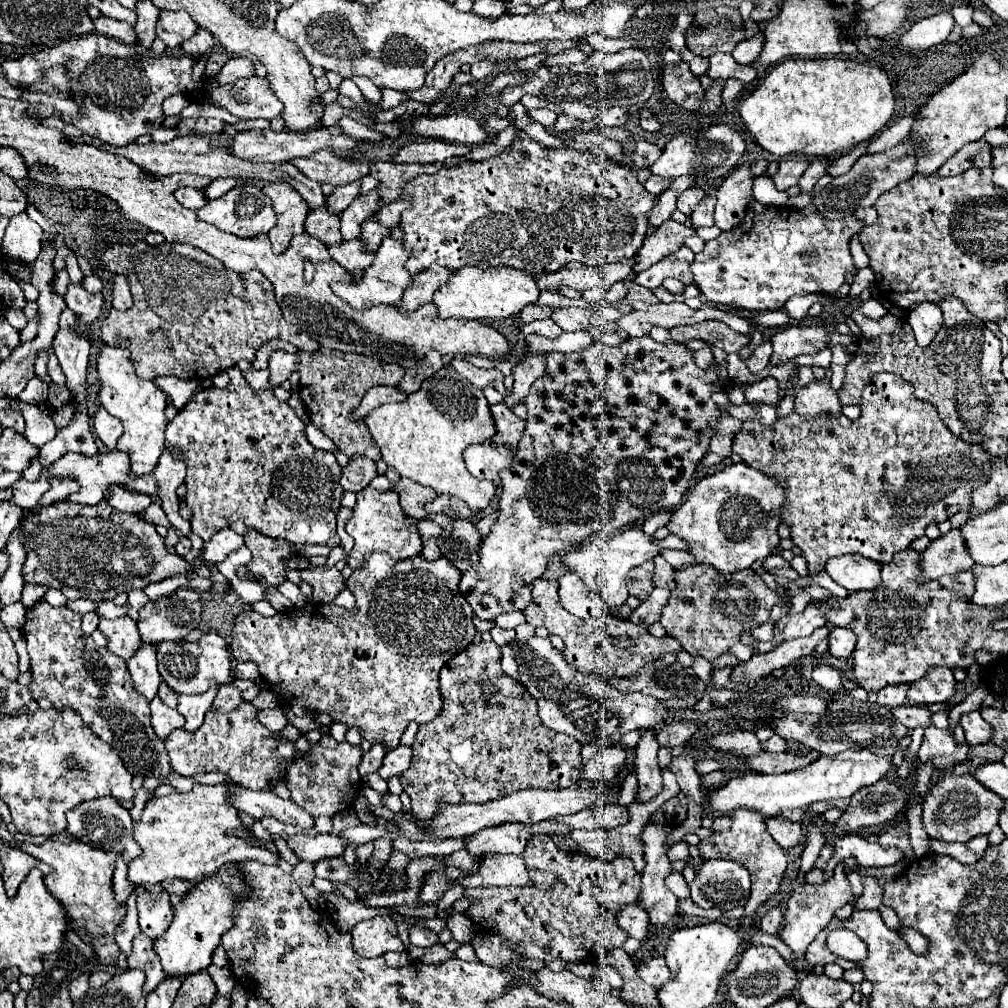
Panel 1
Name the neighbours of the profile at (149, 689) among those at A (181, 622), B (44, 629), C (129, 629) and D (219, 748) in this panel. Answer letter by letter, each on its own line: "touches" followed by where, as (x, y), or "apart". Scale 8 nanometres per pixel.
A: touches (149, 642)
B: touches (133, 683)
C: touches (134, 651)
D: apart

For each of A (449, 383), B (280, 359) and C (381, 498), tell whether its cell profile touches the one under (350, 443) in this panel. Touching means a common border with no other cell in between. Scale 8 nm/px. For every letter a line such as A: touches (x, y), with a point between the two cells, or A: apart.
A: touches (373, 438)
B: touches (299, 361)
C: apart

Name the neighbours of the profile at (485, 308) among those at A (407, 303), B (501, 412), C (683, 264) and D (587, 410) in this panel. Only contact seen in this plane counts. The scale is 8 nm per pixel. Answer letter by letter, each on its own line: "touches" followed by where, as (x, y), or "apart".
A: touches (441, 286)
B: apart
C: apart
D: apart

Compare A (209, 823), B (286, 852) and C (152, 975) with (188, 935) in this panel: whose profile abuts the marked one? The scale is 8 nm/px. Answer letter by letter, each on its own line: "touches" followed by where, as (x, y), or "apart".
A: touches (220, 869)
B: apart
C: touches (159, 959)

